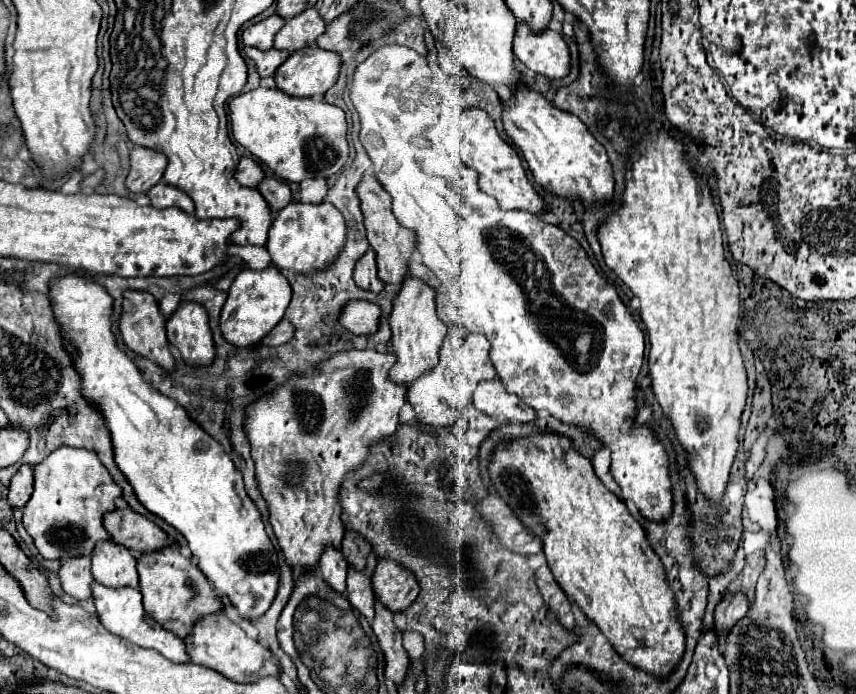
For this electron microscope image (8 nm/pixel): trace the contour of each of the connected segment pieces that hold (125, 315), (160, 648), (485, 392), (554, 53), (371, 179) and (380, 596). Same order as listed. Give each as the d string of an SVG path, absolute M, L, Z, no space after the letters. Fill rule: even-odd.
M129 290L123 294L123 312L119 318L119 330L121 330L123 342L129 350L133 350L135 354L139 354L143 358L149 358L151 362L157 362L163 370L173 372L175 358L169 350L169 342L167 342L167 334L165 334L165 318L161 316L159 306L149 292Z
M93 582L91 588L93 588L93 600L95 600L95 606L97 606L97 614L99 614L101 624L105 626L105 630L109 630L111 634L115 634L119 638L125 638L125 640L129 640L129 642L133 642L141 648L151 648L151 650L159 652L161 656L165 656L171 662L177 662L177 664L191 662L189 654L185 652L183 640L179 640L177 636L173 636L165 628L157 626L157 622L153 622L153 618L149 618L145 614L139 590L135 590L135 588L117 588L115 590L115 588L101 586L97 582Z
M497 378L483 380L477 384L477 388L473 392L473 406L479 412L483 412L487 416L495 416L499 420L523 422L523 424L537 420L537 412L533 408L525 406L521 398L509 394Z
M521 24L513 40L513 52L529 70L549 80L561 80L569 74L569 48L555 30L531 34L529 28Z
M365 174L363 182L357 186L357 196L361 200L367 240L377 254L379 276L383 278L385 284L401 284L401 280L407 276L407 260L415 250L415 234L413 234L413 230L407 230L397 222L397 218L393 216L393 210L391 210L389 194L385 192L385 188L377 182L377 178L373 174Z
M379 560L373 572L373 590L377 602L381 602L393 614L405 612L419 596L419 584L411 570L393 560Z

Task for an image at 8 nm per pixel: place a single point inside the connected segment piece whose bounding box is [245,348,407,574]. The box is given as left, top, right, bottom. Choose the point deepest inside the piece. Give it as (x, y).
(348, 402)

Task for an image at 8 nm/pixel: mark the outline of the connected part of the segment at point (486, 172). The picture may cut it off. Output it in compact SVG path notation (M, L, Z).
M479 108L465 110L461 114L459 136L461 136L459 146L461 146L461 154L463 154L461 160L465 162L465 166L473 168L479 174L479 188L485 194L493 196L501 208L505 208L505 210L527 210L533 214L545 214L547 212L547 202L541 198L539 192L535 192L535 188L527 180L527 174L525 174L525 168L521 164L517 150L497 134L495 124L487 116L485 110L479 110Z

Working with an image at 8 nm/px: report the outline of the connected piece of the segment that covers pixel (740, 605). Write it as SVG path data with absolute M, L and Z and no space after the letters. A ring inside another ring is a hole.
M725 592L721 602L715 606L715 632L727 634L727 630L747 614L747 610L749 610L749 600L743 592L737 594Z

